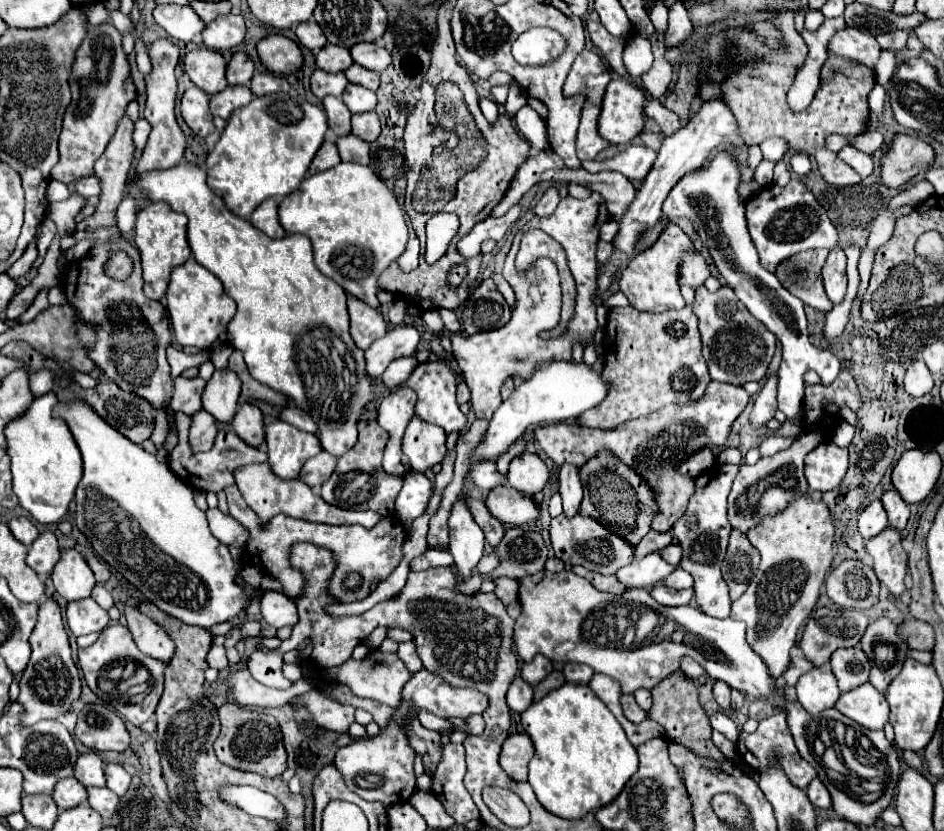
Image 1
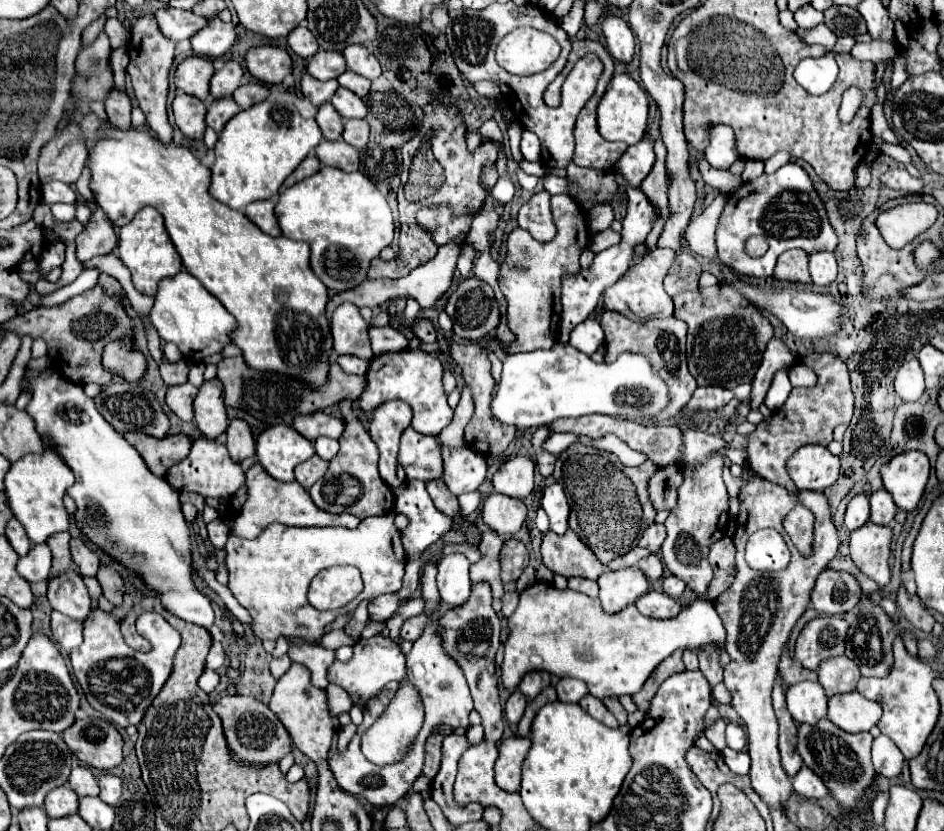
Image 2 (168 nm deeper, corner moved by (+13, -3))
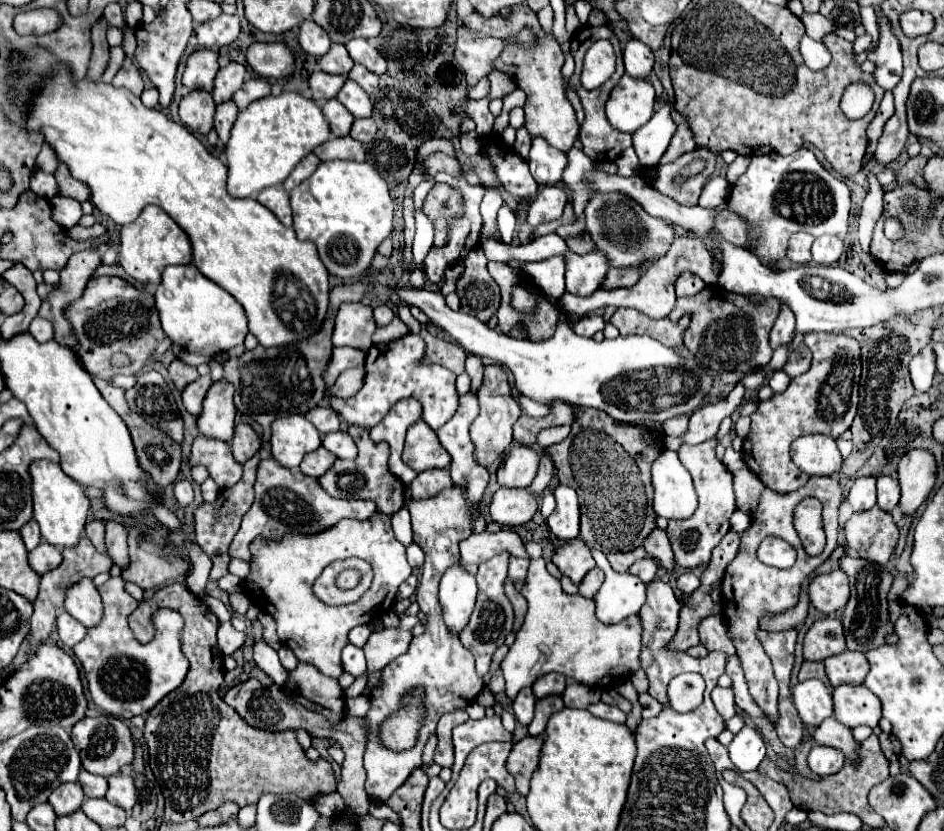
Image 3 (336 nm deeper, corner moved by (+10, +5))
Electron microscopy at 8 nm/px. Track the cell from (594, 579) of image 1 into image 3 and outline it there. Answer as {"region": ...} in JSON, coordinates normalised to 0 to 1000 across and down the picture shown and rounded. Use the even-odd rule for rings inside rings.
{"region":[[[635,682],[626,685],[626,687],[620,692],[618,702],[613,704],[613,716],[618,716],[618,718],[624,718],[624,721],[626,721],[626,718],[632,714],[632,709],[637,706],[639,697],[641,697],[641,690],[639,690]]]}

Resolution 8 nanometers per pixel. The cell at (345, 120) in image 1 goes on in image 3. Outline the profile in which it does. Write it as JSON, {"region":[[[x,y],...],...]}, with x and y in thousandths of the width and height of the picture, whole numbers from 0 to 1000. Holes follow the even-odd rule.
{"region":[[[351,119],[351,122],[344,124],[342,138],[346,141],[346,146],[349,146],[349,150],[351,150],[351,160],[353,160],[355,165],[365,165],[365,162],[370,162],[376,141],[374,141],[357,119]]]}

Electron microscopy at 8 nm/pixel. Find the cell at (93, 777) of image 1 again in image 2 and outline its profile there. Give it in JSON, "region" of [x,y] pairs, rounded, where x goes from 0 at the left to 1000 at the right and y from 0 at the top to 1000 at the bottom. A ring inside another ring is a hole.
{"region":[[[78,923],[74,935],[72,935],[72,945],[74,949],[78,949],[83,954],[83,959],[91,959],[91,957],[104,957],[104,942],[102,935],[97,933],[97,928],[93,923]]]}

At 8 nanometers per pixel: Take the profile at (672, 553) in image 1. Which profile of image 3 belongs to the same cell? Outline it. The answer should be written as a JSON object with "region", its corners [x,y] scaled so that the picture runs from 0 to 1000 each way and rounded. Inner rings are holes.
{"region":[[[685,670],[685,673],[681,673],[681,675],[675,675],[675,677],[666,685],[666,690],[675,692],[681,702],[688,702],[688,699],[694,694],[694,690],[696,690],[696,677]]]}

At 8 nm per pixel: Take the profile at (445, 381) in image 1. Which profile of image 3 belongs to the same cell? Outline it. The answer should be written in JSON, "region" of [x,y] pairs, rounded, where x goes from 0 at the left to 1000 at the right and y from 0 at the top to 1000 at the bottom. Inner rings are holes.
{"region":[[[433,401],[414,413],[395,415],[387,430],[387,461],[374,478],[349,478],[349,487],[357,499],[361,499],[370,511],[378,511],[385,516],[397,514],[412,492],[429,478],[440,478],[448,487],[448,507],[457,516],[469,514],[480,499],[486,487],[486,473],[482,468],[482,451],[467,439],[446,439],[450,425],[450,413],[444,403]]]}

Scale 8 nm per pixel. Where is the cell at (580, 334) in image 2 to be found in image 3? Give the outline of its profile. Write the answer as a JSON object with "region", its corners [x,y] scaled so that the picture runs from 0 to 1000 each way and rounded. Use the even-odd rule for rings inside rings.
{"region":[[[622,379],[620,384],[615,384],[613,391],[609,391],[609,398],[613,403],[618,403],[618,406],[628,406],[628,401],[639,398],[639,394],[641,394],[639,381],[635,381],[635,379]]]}

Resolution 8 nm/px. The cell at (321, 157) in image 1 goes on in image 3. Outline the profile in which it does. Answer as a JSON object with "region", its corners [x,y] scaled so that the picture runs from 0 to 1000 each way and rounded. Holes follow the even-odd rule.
{"region":[[[329,184],[327,189],[323,189],[323,191],[315,199],[315,203],[310,203],[310,208],[308,208],[306,213],[313,218],[313,223],[317,223],[319,218],[323,218],[323,215],[336,203],[336,199],[338,199],[338,191]]]}

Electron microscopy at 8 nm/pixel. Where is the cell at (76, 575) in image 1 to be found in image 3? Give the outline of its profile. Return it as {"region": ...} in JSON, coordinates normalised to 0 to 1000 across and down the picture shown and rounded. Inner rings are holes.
{"region":[[[96,697],[79,702],[69,718],[69,733],[92,757],[103,755],[109,742],[109,726],[105,711]]]}

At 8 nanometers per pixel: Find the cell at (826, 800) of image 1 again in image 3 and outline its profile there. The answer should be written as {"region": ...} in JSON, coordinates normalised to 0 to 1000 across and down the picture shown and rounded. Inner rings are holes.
{"region":[[[863,894],[855,916],[857,916],[857,923],[861,930],[865,930],[868,935],[874,935],[874,933],[887,930],[893,923],[895,909],[889,901]]]}

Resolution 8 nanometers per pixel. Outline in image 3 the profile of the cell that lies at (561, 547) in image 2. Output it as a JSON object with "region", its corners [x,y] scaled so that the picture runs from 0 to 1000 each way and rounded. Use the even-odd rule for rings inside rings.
{"region":[[[607,649],[601,656],[592,658],[588,663],[588,668],[586,668],[586,677],[609,704],[613,704],[618,699],[620,690],[624,690],[630,682],[626,663],[624,663],[624,658],[615,649]]]}

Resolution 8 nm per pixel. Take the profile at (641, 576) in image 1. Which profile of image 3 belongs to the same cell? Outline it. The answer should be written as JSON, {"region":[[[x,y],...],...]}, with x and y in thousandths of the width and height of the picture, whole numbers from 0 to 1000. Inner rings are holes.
{"region":[[[626,661],[632,682],[641,687],[641,699],[630,714],[630,740],[637,750],[656,750],[666,740],[675,740],[683,726],[683,704],[677,694],[654,690],[647,685],[643,670],[635,661]]]}

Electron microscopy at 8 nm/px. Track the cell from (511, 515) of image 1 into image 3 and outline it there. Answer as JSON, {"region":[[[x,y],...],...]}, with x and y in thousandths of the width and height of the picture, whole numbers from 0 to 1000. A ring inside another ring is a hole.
{"region":[[[531,586],[520,603],[520,622],[529,632],[556,632],[569,617],[569,600],[558,588]]]}

